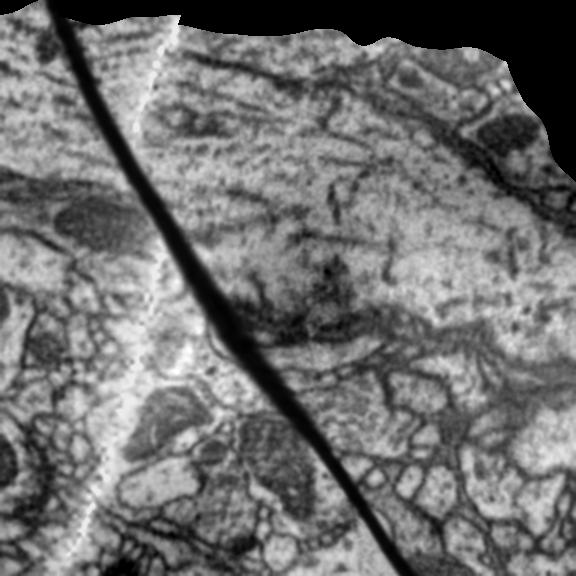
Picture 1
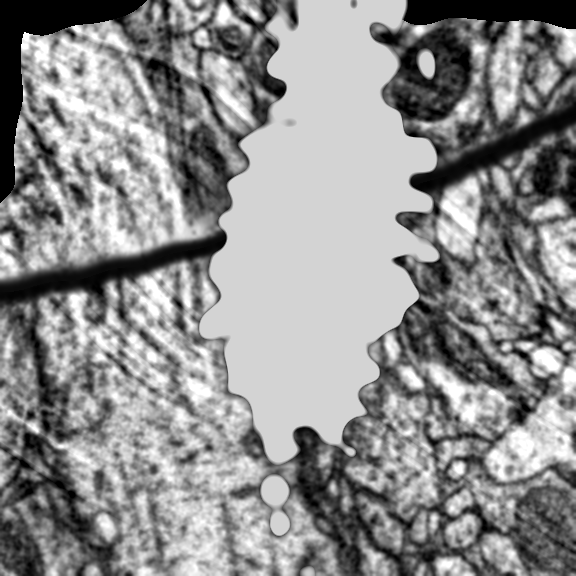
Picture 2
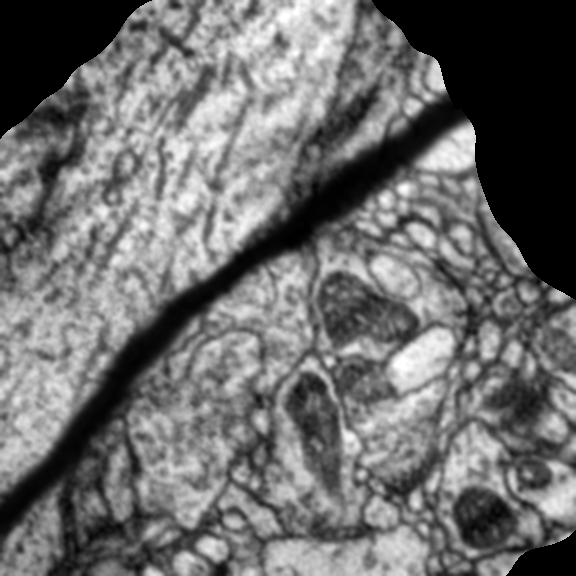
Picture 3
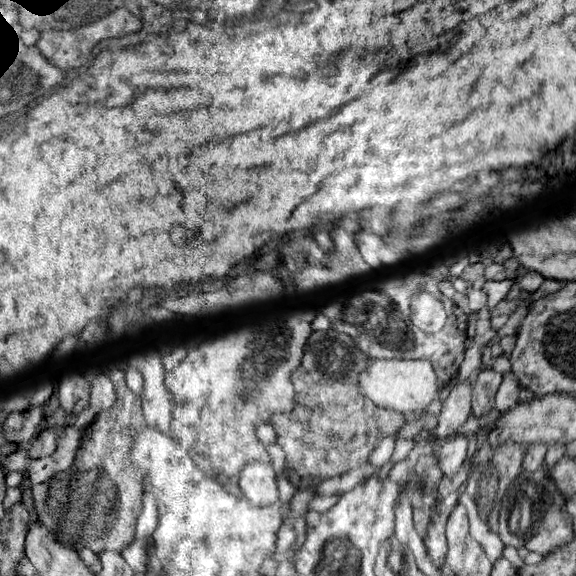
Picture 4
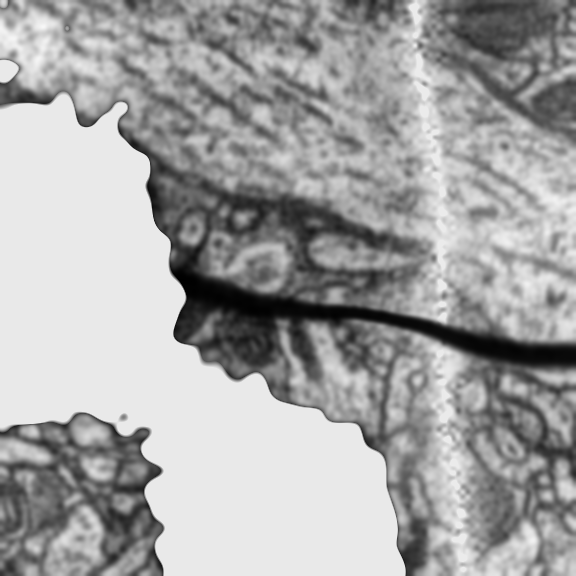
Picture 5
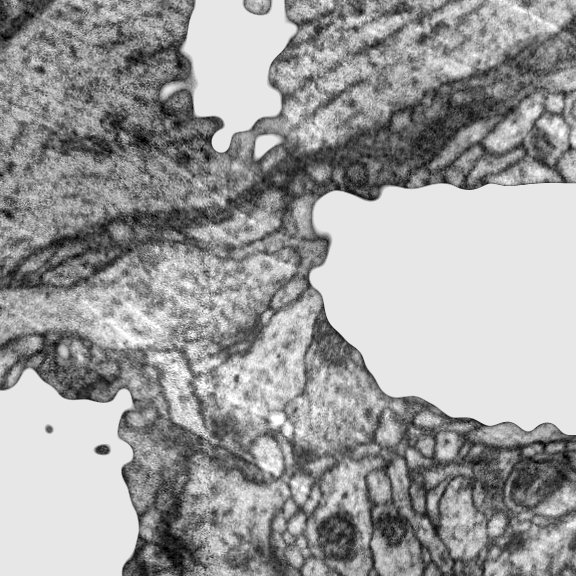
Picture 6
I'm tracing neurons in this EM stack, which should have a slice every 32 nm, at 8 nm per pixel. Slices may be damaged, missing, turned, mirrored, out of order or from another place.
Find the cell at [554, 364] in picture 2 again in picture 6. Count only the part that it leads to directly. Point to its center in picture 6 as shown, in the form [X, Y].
[270, 459]

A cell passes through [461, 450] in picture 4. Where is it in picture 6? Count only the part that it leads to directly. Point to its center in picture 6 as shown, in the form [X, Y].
[448, 443]

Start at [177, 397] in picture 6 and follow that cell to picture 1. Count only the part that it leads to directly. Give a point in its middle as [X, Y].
[353, 466]

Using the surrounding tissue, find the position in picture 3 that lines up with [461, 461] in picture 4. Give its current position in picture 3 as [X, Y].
[523, 356]

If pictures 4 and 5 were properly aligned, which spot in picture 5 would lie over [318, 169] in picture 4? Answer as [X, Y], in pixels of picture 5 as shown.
[256, 134]

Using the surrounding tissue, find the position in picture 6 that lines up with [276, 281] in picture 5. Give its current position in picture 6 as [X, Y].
[302, 232]

